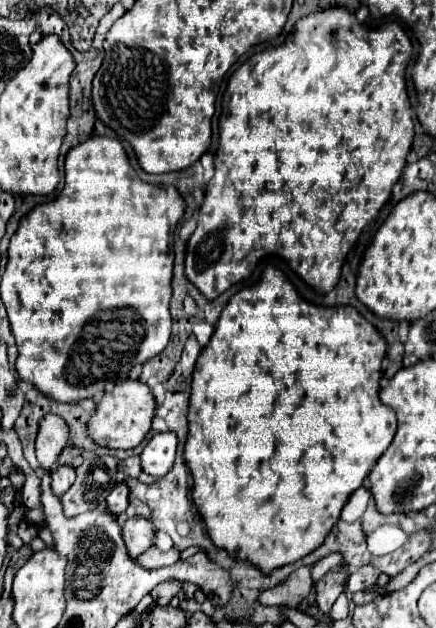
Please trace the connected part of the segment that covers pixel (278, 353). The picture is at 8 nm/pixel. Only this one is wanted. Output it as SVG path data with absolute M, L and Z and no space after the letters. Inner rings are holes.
M268 266L256 286L244 288L234 294L228 306L222 310L210 342L202 348L192 374L192 394L188 410L188 438L184 444L184 462L192 474L192 502L206 524L206 534L216 548L226 550L242 562L250 562L262 574L292 564L306 554L314 552L326 540L326 534L338 522L340 512L354 490L358 490L380 454L390 446L396 434L396 414L390 406L384 406L378 398L380 368L386 354L386 340L378 330L362 318L352 306L322 308L302 300L288 278L274 266Z

